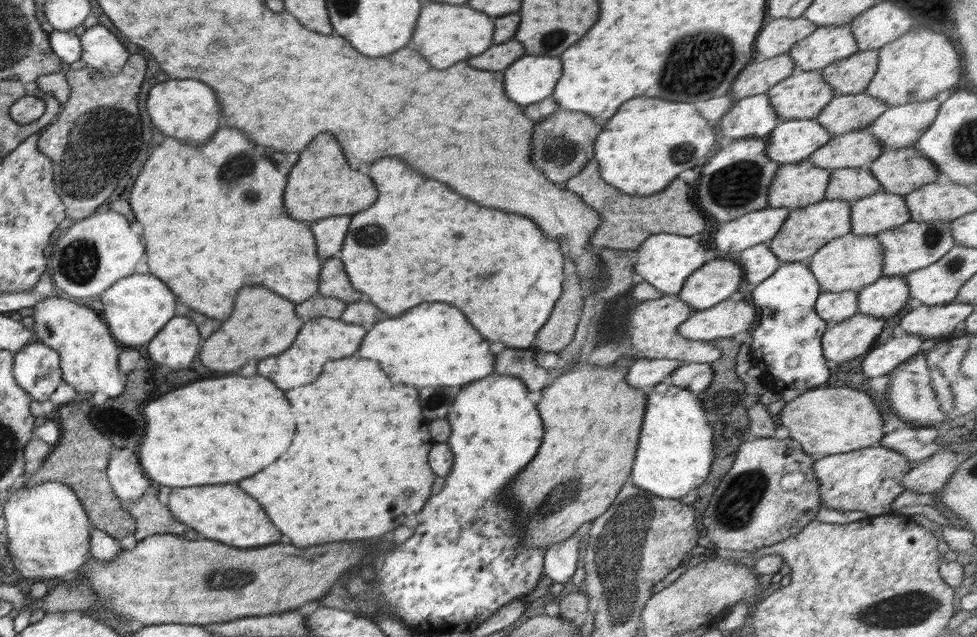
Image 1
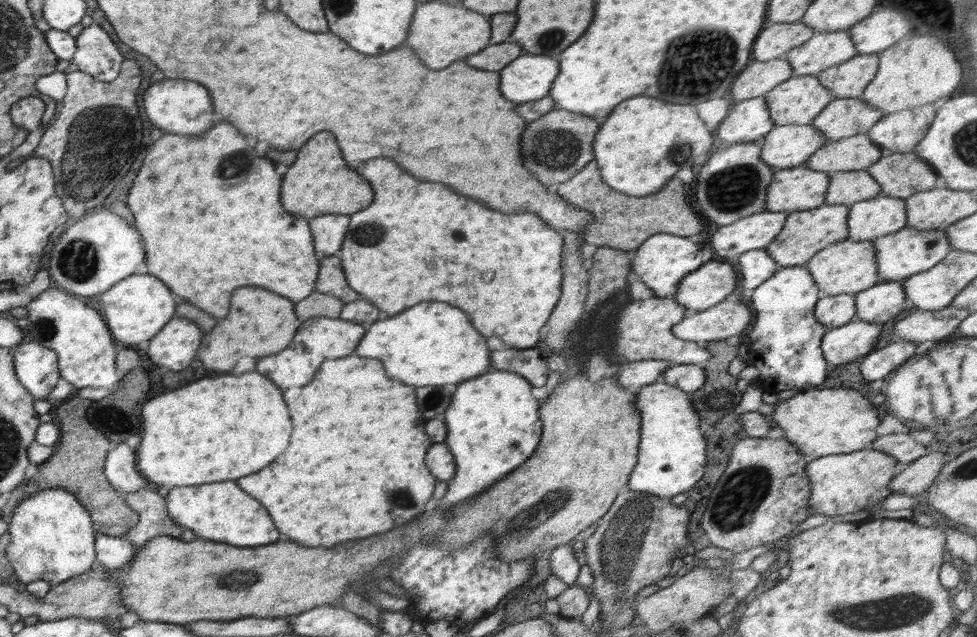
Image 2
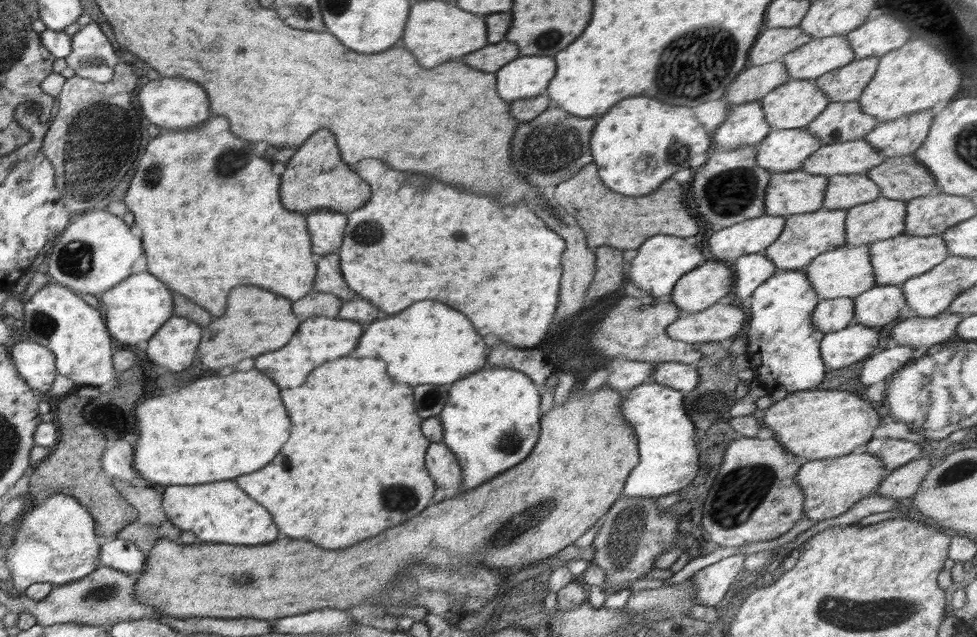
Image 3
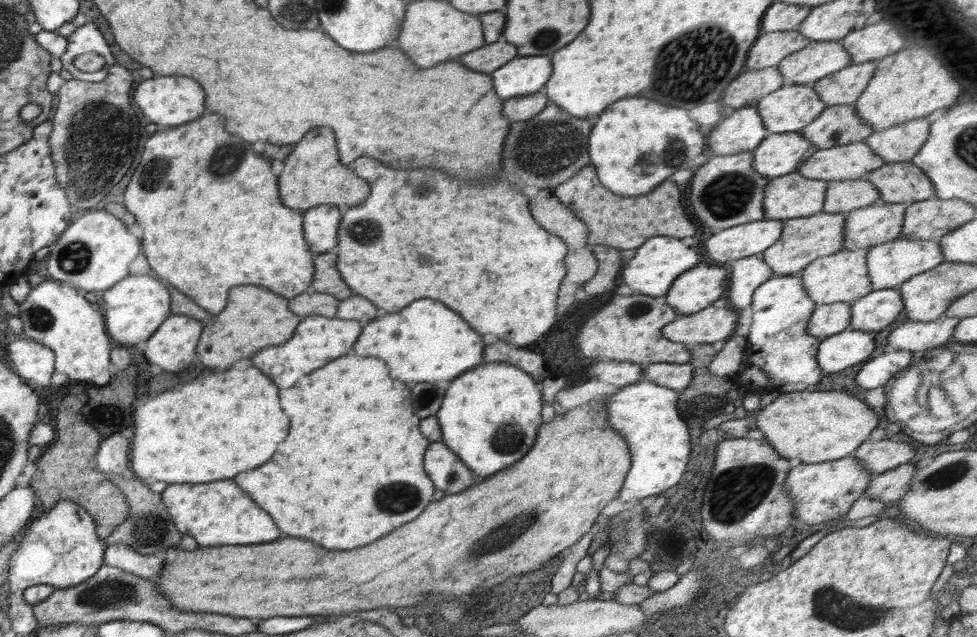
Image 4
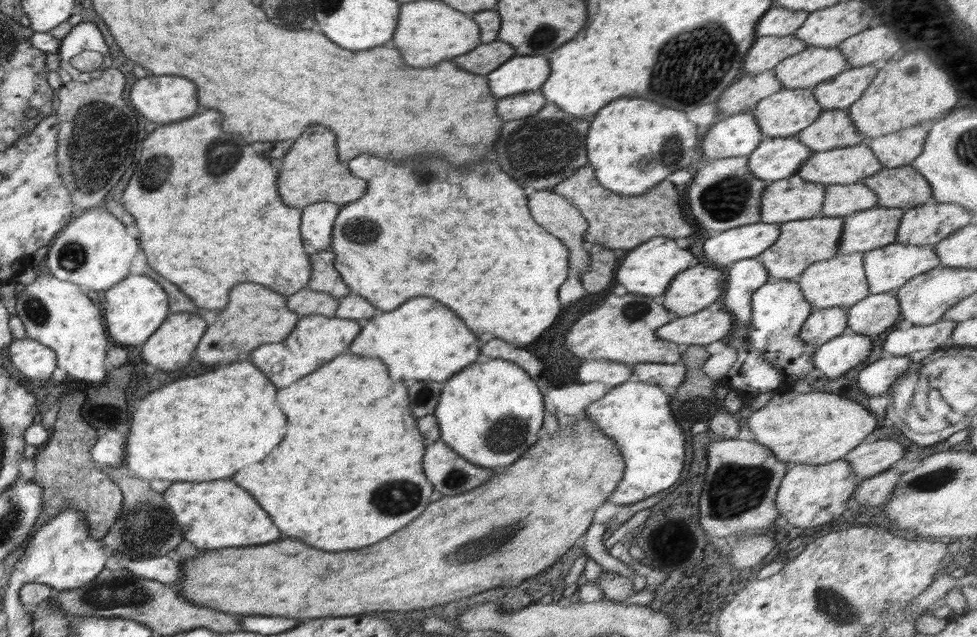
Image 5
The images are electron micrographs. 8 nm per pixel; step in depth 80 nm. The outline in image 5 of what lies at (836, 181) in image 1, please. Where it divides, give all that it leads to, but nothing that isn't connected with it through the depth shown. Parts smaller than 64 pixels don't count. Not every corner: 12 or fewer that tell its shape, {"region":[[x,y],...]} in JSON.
{"region":[[863,182],[826,185],[820,215],[847,217],[877,206]]}

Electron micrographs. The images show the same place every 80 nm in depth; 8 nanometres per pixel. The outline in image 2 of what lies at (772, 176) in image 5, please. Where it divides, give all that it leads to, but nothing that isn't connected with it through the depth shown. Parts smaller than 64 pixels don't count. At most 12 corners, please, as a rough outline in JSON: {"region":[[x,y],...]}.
{"region":[[811,124],[777,125],[760,158],[801,166],[826,142]]}

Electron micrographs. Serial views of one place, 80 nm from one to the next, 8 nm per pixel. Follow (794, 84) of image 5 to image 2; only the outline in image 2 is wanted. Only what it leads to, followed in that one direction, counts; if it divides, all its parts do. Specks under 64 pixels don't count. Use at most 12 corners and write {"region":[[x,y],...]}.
{"region":[[848,30],[815,31],[783,58],[817,75],[857,52]]}

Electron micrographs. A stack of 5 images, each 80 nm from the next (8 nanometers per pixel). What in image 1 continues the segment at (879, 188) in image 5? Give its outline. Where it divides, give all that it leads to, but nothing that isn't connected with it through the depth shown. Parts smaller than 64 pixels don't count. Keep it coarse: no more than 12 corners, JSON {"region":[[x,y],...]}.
{"region":[[913,147],[868,164],[882,190],[905,196],[938,178]]}

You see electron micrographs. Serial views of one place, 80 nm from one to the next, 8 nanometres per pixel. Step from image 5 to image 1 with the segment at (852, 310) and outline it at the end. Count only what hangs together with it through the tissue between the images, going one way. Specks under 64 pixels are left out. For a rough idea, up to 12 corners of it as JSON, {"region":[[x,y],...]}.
{"region":[[904,275],[858,291],[857,312],[890,318],[908,302]]}

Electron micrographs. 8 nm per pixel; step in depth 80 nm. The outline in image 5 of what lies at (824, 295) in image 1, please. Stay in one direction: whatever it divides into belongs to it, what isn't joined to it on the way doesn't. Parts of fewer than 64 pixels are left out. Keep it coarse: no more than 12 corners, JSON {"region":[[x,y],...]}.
{"region":[[848,308],[813,312],[798,338],[818,348],[847,327]]}

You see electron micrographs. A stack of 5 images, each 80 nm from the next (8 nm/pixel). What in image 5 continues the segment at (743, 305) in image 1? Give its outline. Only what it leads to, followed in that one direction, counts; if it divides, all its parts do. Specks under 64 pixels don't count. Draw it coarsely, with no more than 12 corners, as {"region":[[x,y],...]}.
{"region":[[706,307],[673,318],[656,336],[682,347],[726,340],[733,315]]}

